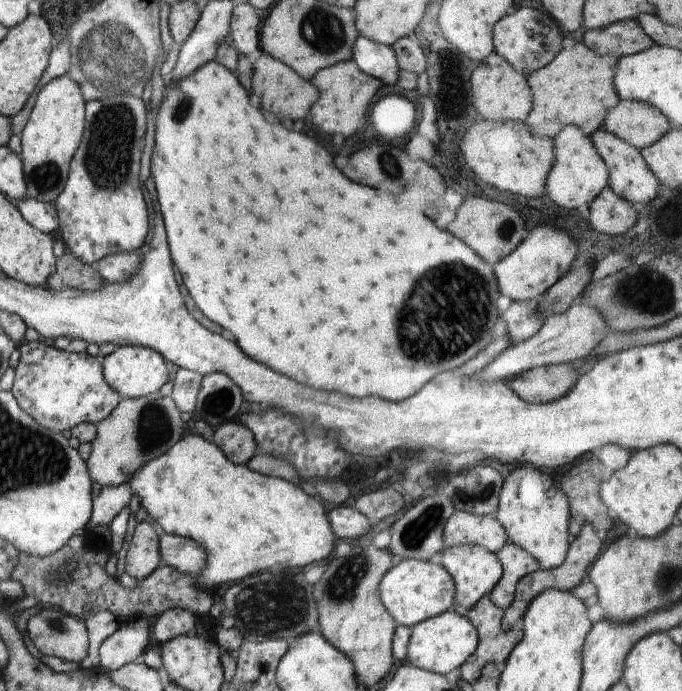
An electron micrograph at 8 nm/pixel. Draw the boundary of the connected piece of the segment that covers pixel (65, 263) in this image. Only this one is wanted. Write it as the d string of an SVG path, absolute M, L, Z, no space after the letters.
M69 250L57 258L56 272L47 280L47 286L56 292L66 289L97 291L101 290L103 283L96 266L84 264Z

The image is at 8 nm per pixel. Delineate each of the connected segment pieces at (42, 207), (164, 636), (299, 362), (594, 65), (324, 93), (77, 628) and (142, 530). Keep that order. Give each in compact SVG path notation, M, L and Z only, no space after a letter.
M27 196L24 200L16 202L16 205L24 220L34 228L48 234L52 234L58 228L59 218L52 204Z
M173 607L151 620L152 636L165 644L168 640L180 635L187 635L196 626L196 616L188 609Z
M215 60L203 64L178 82L166 81L165 86L164 100L155 120L156 146L152 152L150 184L158 195L158 206L164 216L172 262L180 270L184 284L202 314L230 332L229 337L246 356L312 388L356 398L380 396L384 400L401 401L420 392L424 378L462 366L492 342L494 324L499 317L496 300L500 296L494 271L467 244L446 229L440 230L433 220L424 216L425 194L419 190L404 190L404 196L392 196L388 190L374 190L348 180L334 166L332 156L314 138L286 130L280 122L270 122L262 112L254 110L235 73Z
M567 41L550 64L526 76L533 104L525 120L528 130L534 136L554 138L564 126L572 124L590 137L602 127L608 110L620 104L613 83L618 61L615 56L598 56L583 41Z
M353 59L319 70L311 81L318 88L319 97L309 108L310 120L318 130L329 136L332 134L352 136L365 128L370 100L383 86L381 80L362 72Z
M48 608L31 616L27 632L42 654L77 663L88 654L88 629L84 619L62 609Z
M147 521L138 523L130 548L124 560L124 572L138 580L148 578L158 568L160 558L160 536Z

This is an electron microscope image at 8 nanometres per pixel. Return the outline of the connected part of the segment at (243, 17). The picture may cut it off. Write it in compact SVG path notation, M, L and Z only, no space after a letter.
M250 3L238 4L232 11L230 19L230 36L233 46L249 57L260 50L260 29L262 20L256 14L256 8Z

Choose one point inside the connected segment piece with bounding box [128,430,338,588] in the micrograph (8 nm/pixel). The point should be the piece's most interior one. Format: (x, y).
(245, 522)

